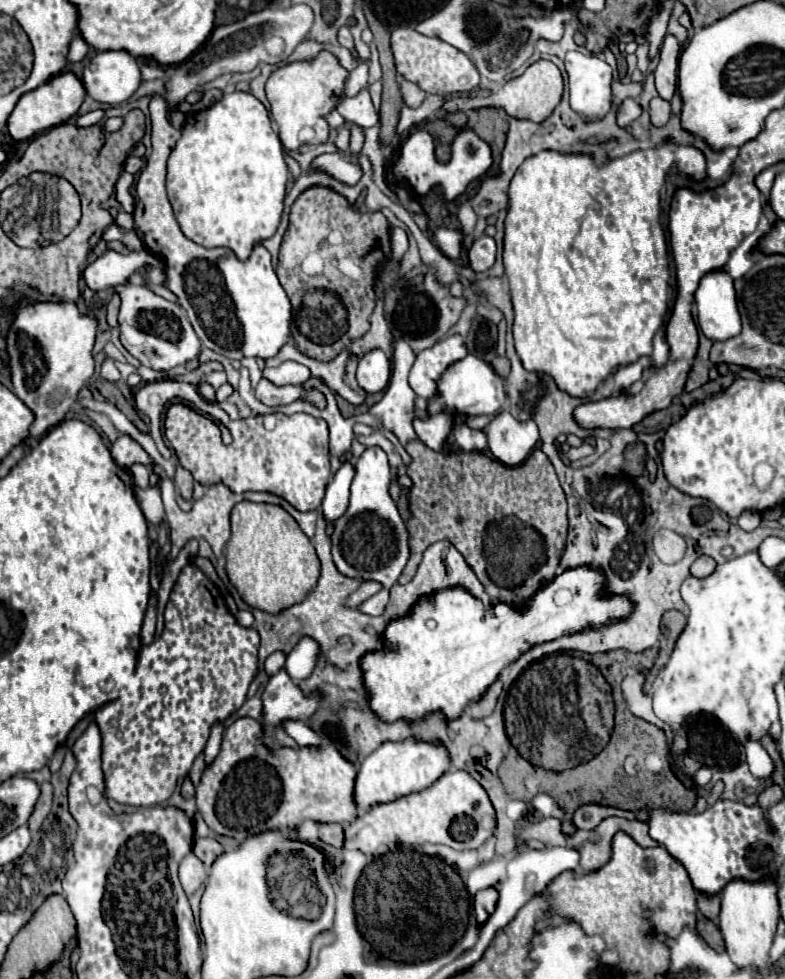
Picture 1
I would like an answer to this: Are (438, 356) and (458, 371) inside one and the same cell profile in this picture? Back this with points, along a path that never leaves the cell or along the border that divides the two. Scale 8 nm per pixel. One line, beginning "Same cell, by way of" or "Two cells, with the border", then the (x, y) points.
Two cells, with the border (424, 403), (435, 395), (436, 383), (443, 375), (443, 372), (453, 362), (465, 358), (470, 351)

